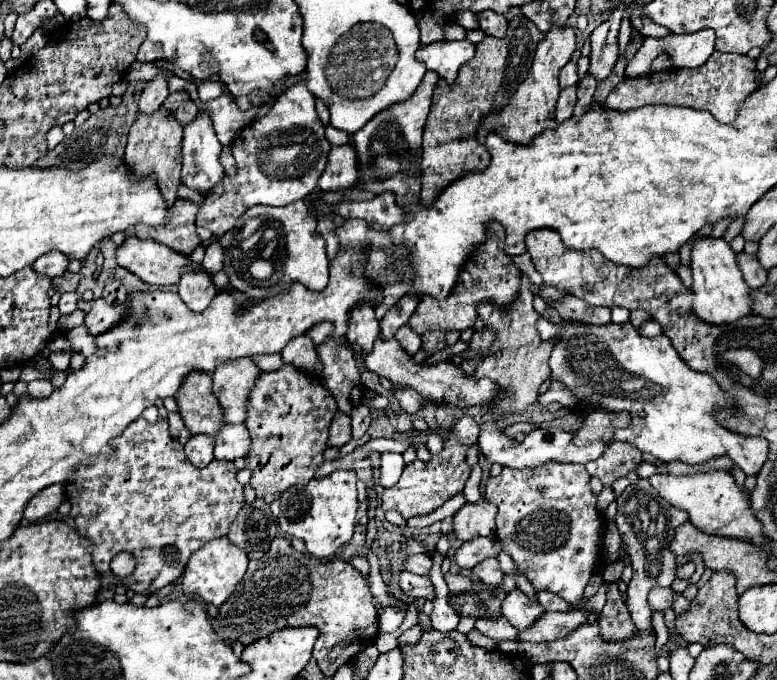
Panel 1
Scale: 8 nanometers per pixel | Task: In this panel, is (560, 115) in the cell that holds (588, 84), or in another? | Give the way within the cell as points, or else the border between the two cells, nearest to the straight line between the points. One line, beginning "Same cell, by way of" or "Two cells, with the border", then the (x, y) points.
Two cells, with the border (572, 117), (574, 107), (577, 101), (576, 86)

